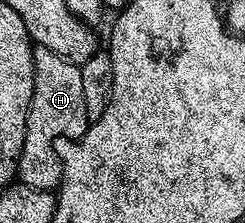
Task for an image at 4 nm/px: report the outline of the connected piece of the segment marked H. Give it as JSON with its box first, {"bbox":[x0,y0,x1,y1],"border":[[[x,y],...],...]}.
{"bbox":[16,47,90,192],"border":[[[33,47],[33,95],[21,155],[17,157],[16,177],[20,185],[50,192],[61,185],[59,144],[82,138],[90,119],[83,104],[83,76],[78,63],[55,56],[51,48]]]}

